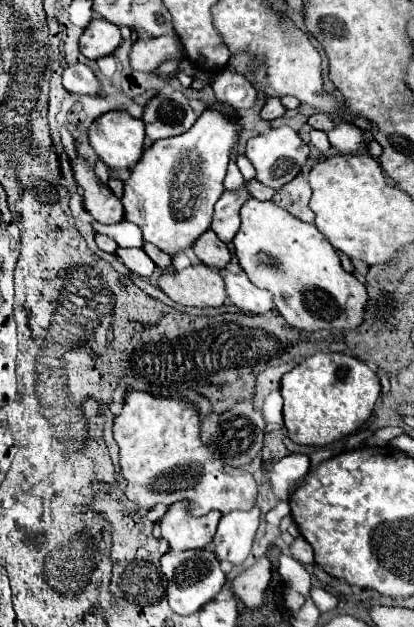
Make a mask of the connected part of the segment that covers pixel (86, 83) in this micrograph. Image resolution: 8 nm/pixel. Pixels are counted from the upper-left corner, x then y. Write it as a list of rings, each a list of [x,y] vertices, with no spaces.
[[[73,64],[63,72],[63,86],[75,96],[101,96],[101,84],[85,64]]]

